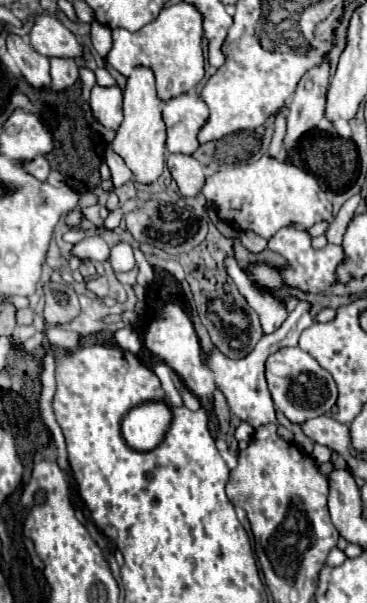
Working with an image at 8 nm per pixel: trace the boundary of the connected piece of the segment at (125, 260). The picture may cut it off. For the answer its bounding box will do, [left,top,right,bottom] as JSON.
[110,243,134,273]

